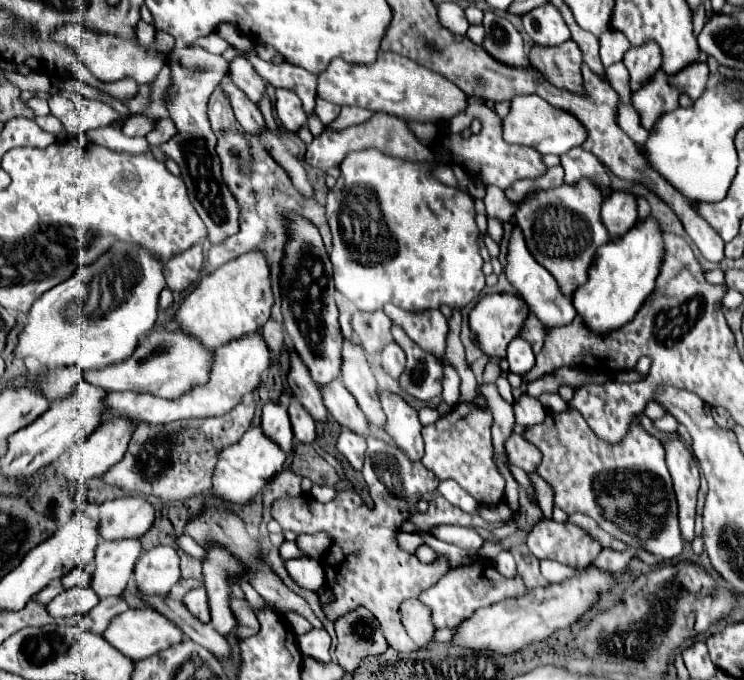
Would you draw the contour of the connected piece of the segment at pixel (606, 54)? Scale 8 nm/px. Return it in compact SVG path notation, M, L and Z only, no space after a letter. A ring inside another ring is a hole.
M609 28L601 38L599 38L599 46L601 46L601 64L603 68L609 68L611 64L623 60L623 54L629 50L629 40L623 38L623 32Z

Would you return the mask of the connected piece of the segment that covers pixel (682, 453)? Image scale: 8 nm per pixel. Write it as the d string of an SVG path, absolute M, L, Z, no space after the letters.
M681 440L667 442L667 466L673 478L677 502L679 502L679 528L683 540L691 542L695 532L695 504L697 504L697 490L699 490L699 468L691 456L691 452L683 446Z

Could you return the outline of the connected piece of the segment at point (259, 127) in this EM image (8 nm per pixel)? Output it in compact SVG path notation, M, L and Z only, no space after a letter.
M231 82L223 84L225 92L229 94L229 100L231 100L231 106L235 110L235 118L239 120L239 124L245 128L245 132L257 136L259 132L265 132L267 130L267 124L265 124L265 118L259 110L259 106L255 102L251 102L247 98L247 94L243 94L237 86L233 86Z

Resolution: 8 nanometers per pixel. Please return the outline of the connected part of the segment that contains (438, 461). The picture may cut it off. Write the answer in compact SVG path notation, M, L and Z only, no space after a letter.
M459 402L453 412L441 416L435 424L423 428L425 456L423 466L429 468L437 478L453 478L465 488L479 504L499 504L503 500L505 482L491 462L491 426L493 414L489 408L479 408L473 402Z

